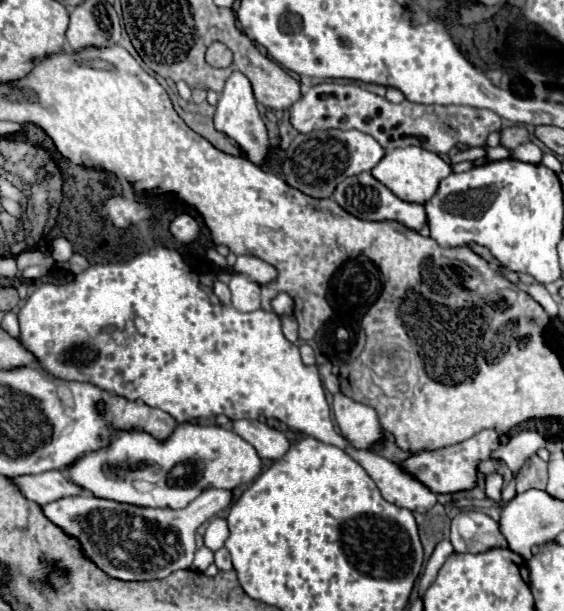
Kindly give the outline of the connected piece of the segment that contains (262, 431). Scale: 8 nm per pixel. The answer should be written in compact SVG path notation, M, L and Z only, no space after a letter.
M234 420L232 430L250 442L264 460L278 460L290 448L288 438L280 430L274 430L260 420Z

